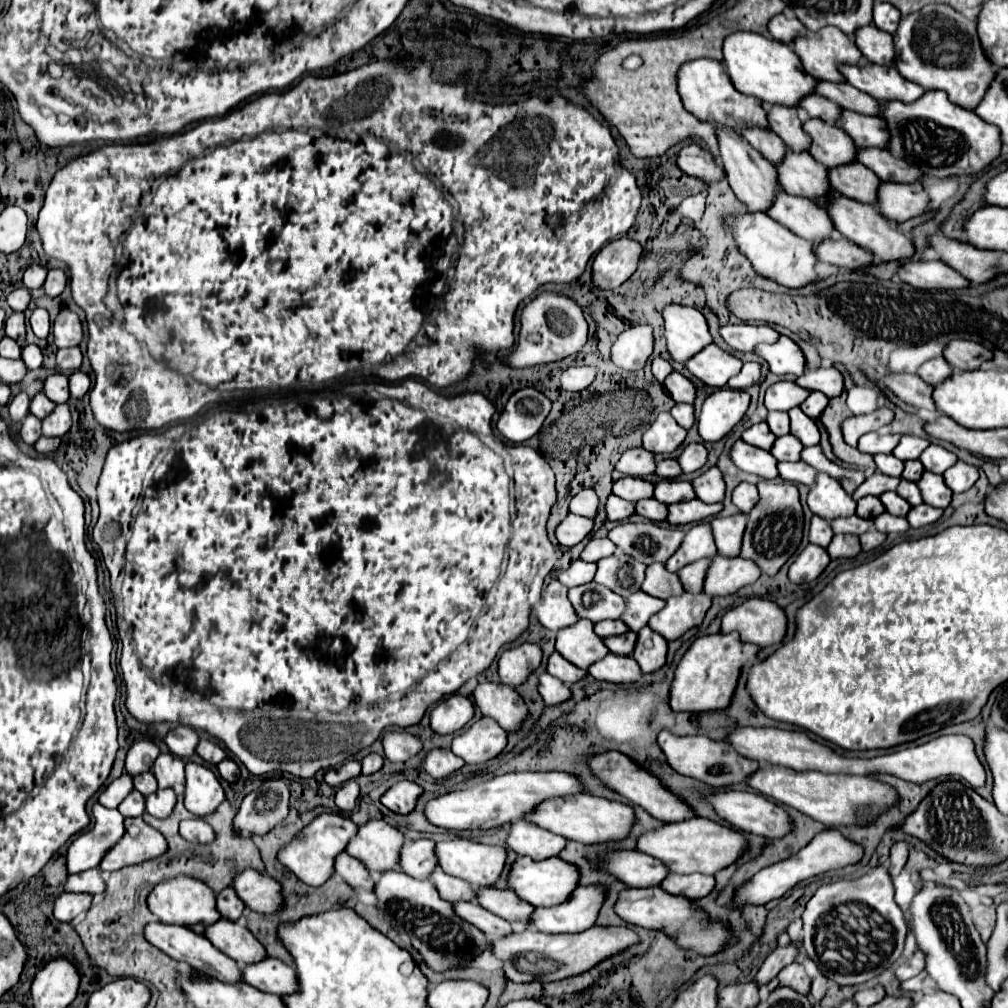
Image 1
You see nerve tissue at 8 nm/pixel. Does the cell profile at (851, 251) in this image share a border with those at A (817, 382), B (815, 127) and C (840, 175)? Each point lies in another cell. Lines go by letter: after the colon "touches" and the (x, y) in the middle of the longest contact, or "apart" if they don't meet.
A: apart
B: apart
C: apart

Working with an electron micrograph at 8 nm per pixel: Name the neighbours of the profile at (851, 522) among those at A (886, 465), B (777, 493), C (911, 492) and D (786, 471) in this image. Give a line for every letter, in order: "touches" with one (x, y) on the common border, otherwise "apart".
A: apart
B: apart
C: apart
D: apart

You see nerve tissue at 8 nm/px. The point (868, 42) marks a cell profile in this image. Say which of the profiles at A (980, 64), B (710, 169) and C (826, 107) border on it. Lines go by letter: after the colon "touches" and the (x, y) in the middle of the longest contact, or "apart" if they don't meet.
A: touches (894, 49)
B: apart
C: apart

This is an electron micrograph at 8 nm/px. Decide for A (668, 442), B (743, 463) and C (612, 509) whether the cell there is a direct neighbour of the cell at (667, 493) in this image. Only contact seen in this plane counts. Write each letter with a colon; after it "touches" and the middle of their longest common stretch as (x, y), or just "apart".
A: apart
B: apart
C: apart

